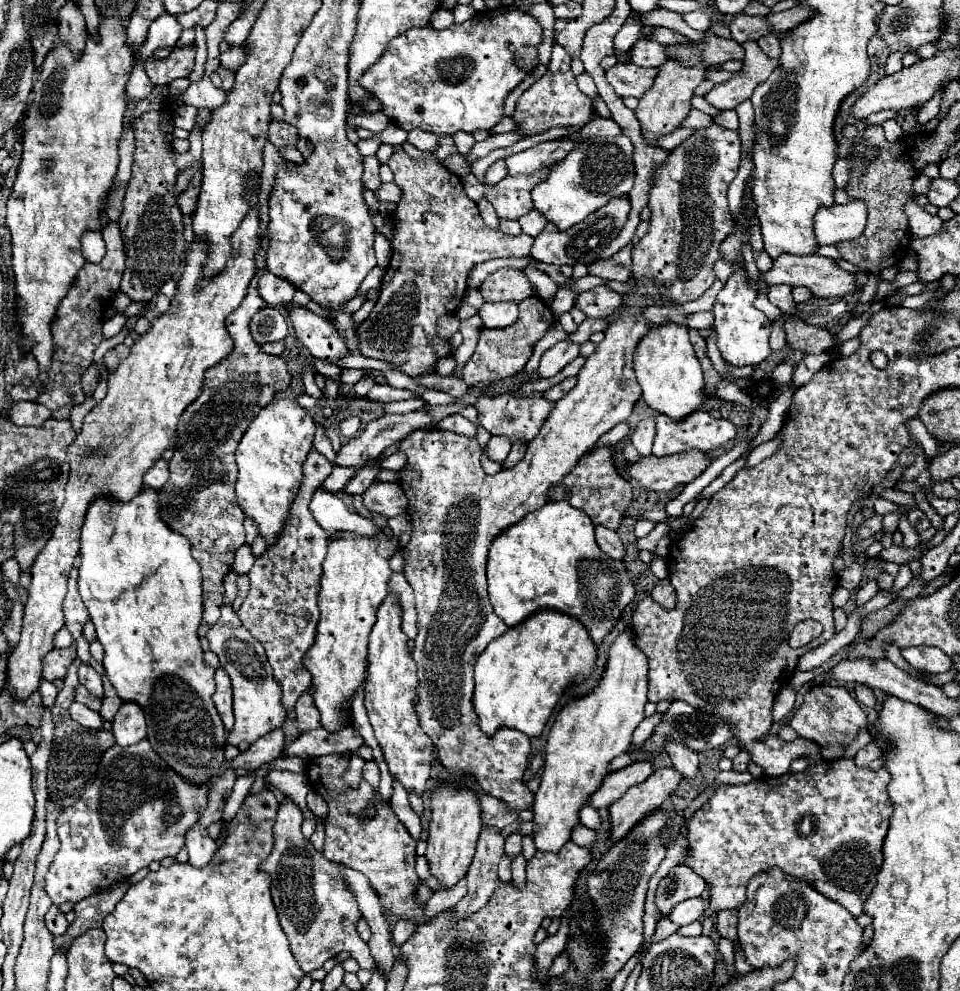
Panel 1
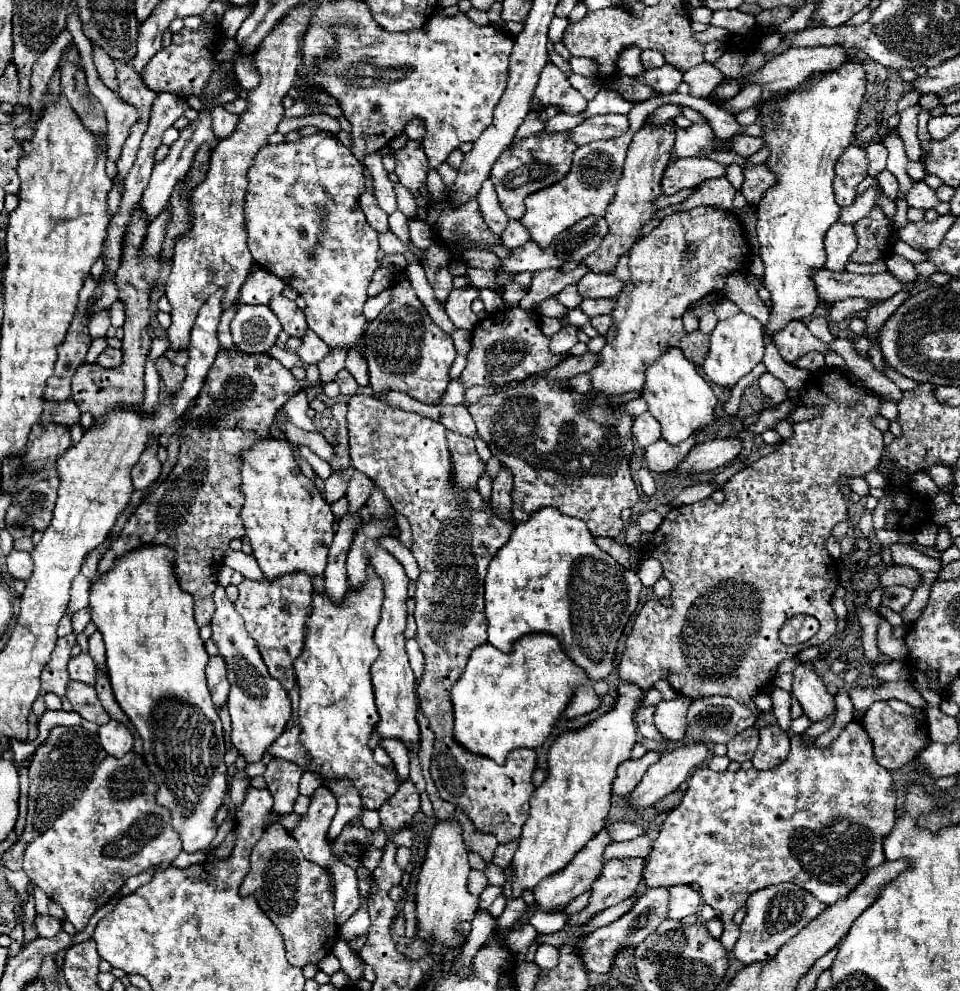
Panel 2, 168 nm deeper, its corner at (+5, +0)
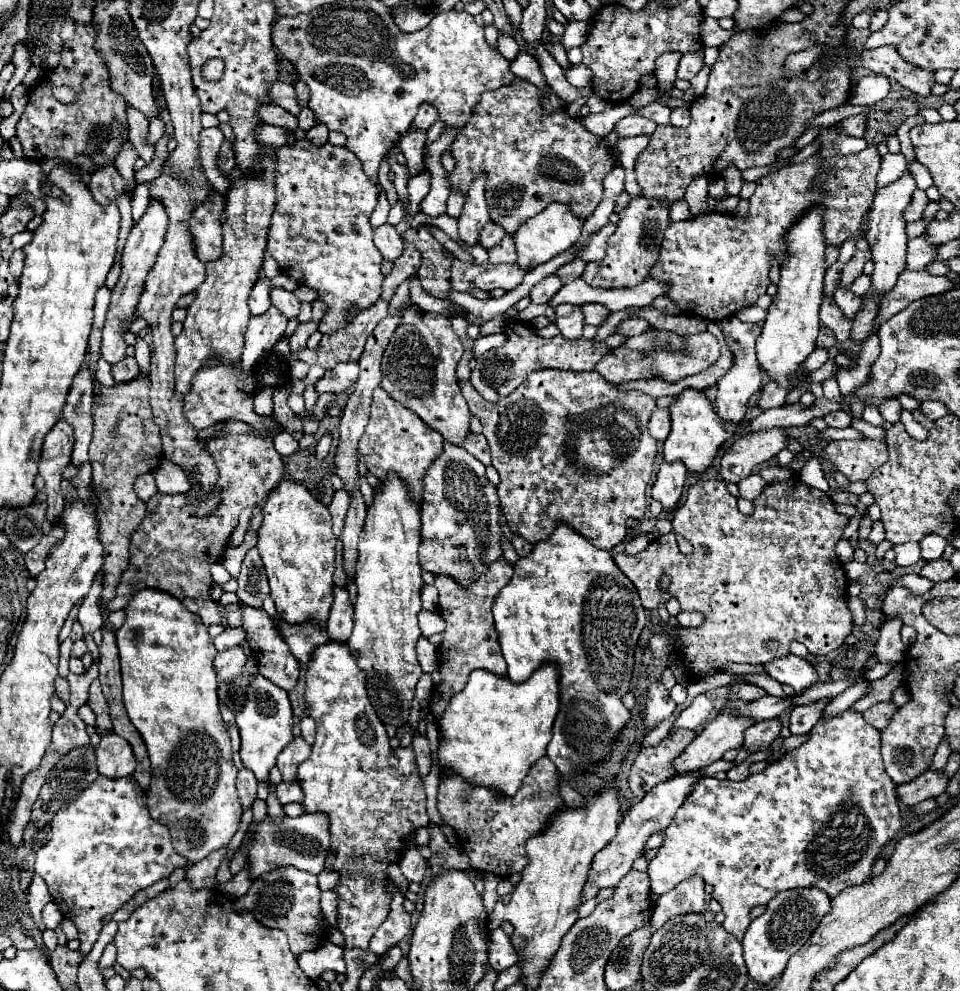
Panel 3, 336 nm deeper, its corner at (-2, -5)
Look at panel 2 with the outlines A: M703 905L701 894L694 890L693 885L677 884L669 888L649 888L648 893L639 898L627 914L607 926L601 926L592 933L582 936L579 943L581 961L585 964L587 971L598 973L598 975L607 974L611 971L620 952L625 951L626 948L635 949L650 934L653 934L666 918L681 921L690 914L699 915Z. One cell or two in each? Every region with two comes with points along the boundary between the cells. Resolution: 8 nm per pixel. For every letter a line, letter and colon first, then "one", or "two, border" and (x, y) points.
A: two, border (668, 888), (666, 910), (668, 916)

